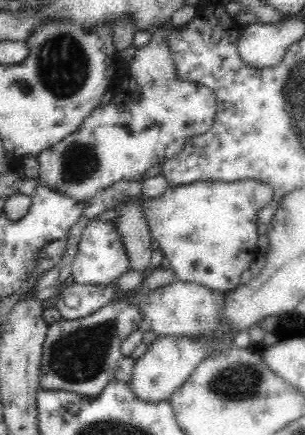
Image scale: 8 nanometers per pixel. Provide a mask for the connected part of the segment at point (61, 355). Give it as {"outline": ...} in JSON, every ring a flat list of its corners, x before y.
{"outline":[[159,266,155,270,145,272,143,281,127,296,121,296,105,304,93,314,77,320,62,318,55,324,48,325,48,333,43,345,41,372,43,374,40,388,73,392,85,397,97,397,105,385,113,378,119,359,124,356,121,343,133,331,143,329,144,316,140,304,136,302,139,295,148,295,156,288,167,286,177,281,172,268]]}

